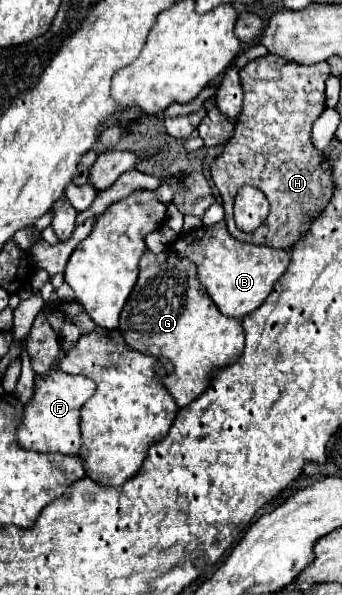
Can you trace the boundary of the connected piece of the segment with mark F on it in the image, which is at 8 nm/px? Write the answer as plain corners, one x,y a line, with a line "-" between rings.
53,369
49,377
35,377
33,399
25,405
23,423
17,429
17,439
23,449
39,453
81,453
81,407
95,395
95,383
85,375
69,375
65,371

